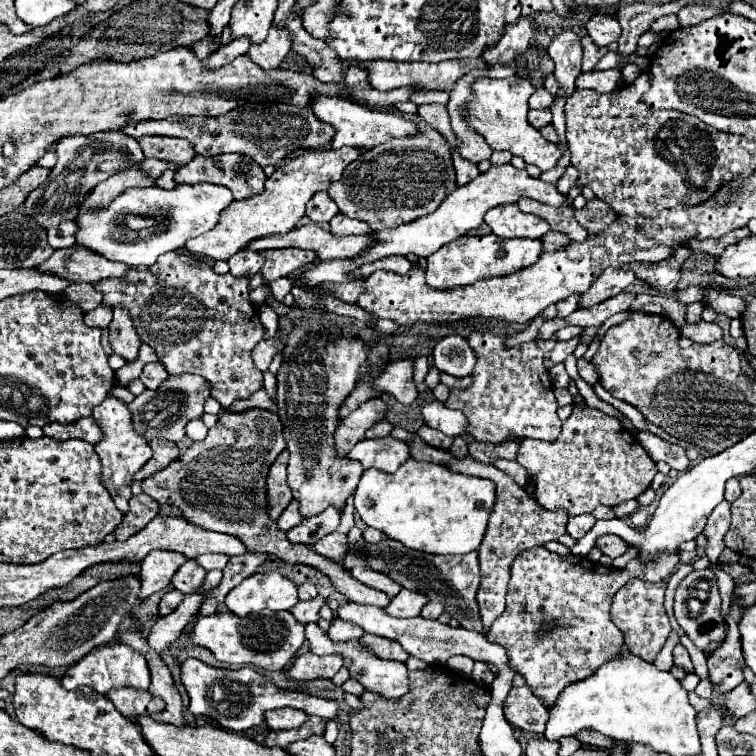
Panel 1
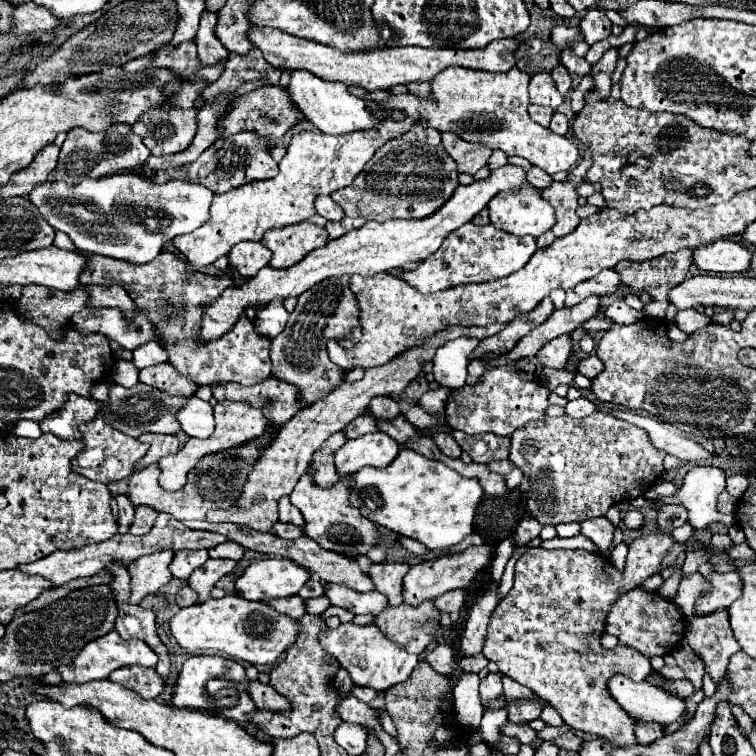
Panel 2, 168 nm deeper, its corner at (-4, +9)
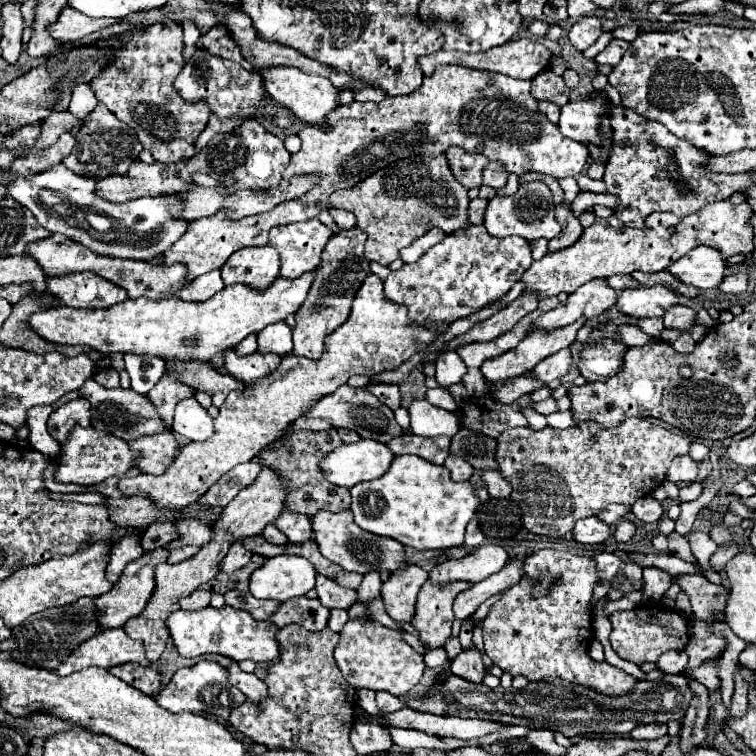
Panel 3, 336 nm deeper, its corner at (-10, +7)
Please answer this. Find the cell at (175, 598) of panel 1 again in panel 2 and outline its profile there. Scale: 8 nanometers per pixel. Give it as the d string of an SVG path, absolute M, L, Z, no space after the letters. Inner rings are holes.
M185 585L183 589L179 589L179 593L177 593L177 597L175 597L175 603L177 603L179 607L191 607L191 605L197 603L197 599L199 599L199 595L193 593L193 589L191 589L189 585Z

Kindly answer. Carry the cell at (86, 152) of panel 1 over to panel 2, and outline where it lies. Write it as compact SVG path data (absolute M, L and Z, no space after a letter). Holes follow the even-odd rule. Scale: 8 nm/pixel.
M113 123L103 131L87 131L87 129L73 129L69 131L69 137L61 145L61 157L57 161L57 167L53 171L53 179L63 179L71 185L77 185L77 181L83 181L85 177L89 179L99 179L105 175L113 175L125 169L137 169L141 167L147 157L149 149L143 145L141 137L137 137L129 125L125 123Z

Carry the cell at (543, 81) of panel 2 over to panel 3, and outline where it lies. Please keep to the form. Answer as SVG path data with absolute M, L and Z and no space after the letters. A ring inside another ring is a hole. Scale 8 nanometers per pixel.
M545 69L545 71L541 71L539 75L533 77L531 95L537 101L551 101L551 103L555 103L559 107L563 107L569 101L569 89L567 89L567 85L551 69Z

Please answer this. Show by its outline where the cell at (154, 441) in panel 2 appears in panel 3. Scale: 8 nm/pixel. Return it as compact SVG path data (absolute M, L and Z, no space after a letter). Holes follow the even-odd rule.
M173 433L143 435L135 441L129 441L129 447L139 455L137 467L143 473L153 473L153 475L163 473L175 461L179 449Z

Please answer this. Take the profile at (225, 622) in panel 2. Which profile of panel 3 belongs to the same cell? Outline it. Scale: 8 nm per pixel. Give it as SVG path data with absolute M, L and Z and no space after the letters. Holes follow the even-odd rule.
M205 607L199 611L175 611L167 619L167 627L177 651L183 657L199 657L205 653L221 653L233 661L251 659L255 663L267 663L279 659L279 641L277 627L271 621L257 621L247 611L235 607Z

